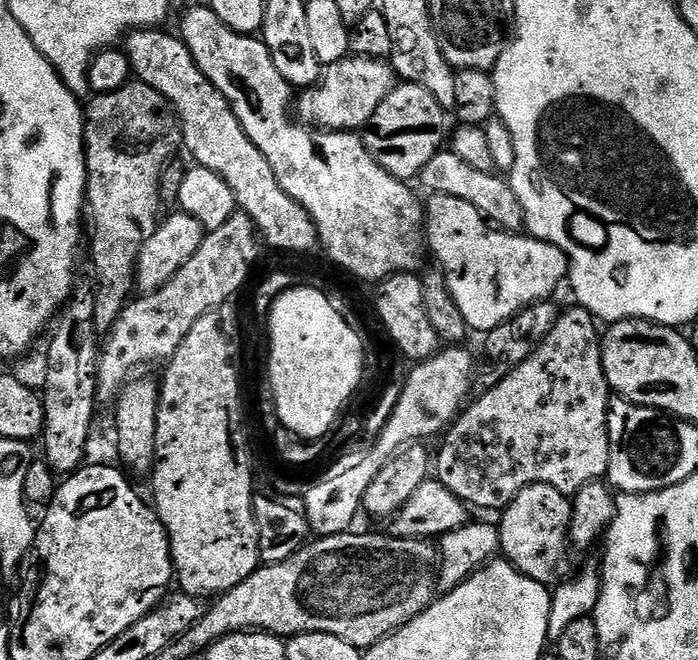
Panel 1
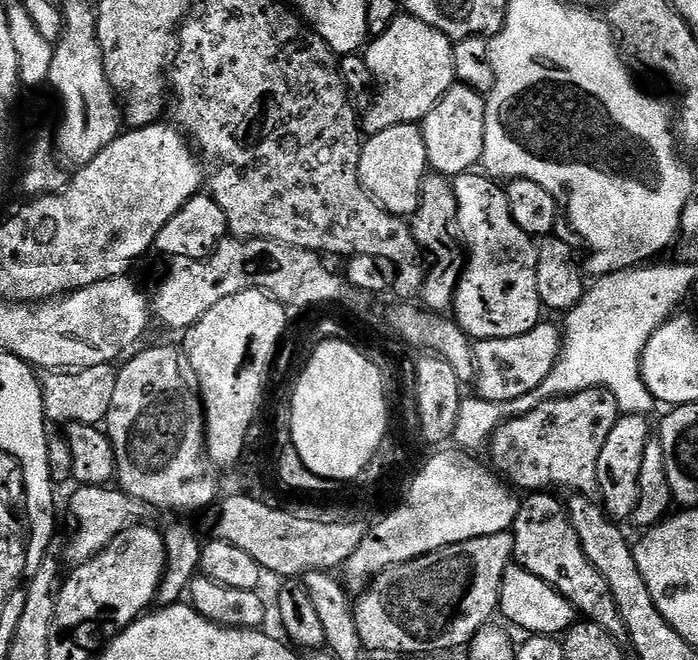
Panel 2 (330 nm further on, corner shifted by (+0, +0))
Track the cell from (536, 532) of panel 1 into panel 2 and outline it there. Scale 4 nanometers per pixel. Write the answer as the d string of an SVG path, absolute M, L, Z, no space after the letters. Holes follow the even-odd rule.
M532 494L527 497L528 501L525 499L521 503L520 512L510 529L516 540L515 563L530 574L542 578L542 582L554 586L554 590L565 596L583 619L602 626L602 630L606 630L616 640L627 641L628 631L606 578L598 574L594 562L590 562L586 556L567 507L552 496L555 495Z

